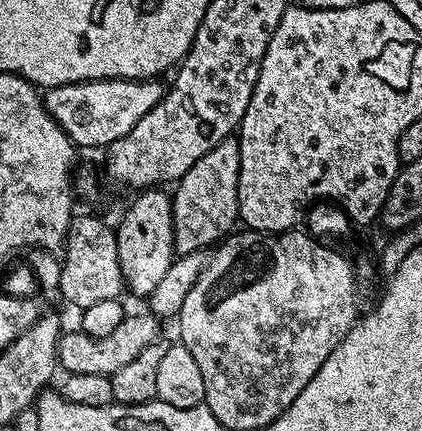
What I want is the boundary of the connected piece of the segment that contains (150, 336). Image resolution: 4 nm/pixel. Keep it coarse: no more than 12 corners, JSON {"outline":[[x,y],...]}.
{"outline":[[126,314],[108,337],[66,330],[62,372],[112,377],[158,342],[156,315]]}

